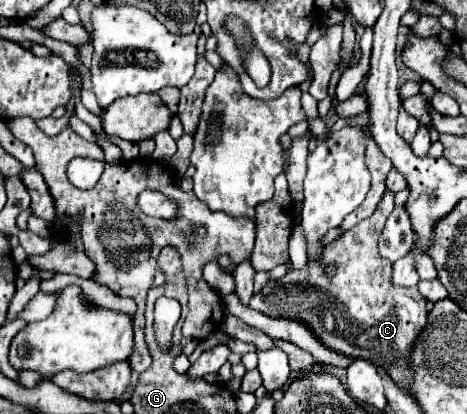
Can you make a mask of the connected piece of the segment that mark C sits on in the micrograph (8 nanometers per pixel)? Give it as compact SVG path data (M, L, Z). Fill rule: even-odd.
M386 190L376 212L368 220L362 220L356 228L348 230L346 234L342 234L324 248L320 264L308 262L302 270L294 268L280 280L268 282L262 288L262 292L256 294L256 310L272 318L288 318L306 324L326 348L332 348L334 352L340 352L342 356L348 358L370 360L372 364L380 366L402 392L408 392L412 380L412 370L408 364L412 348L416 344L416 336L426 326L426 298L418 292L418 288L392 286L392 264L378 254L378 238L392 210L394 194ZM328 266L334 266L332 276L326 272Z

